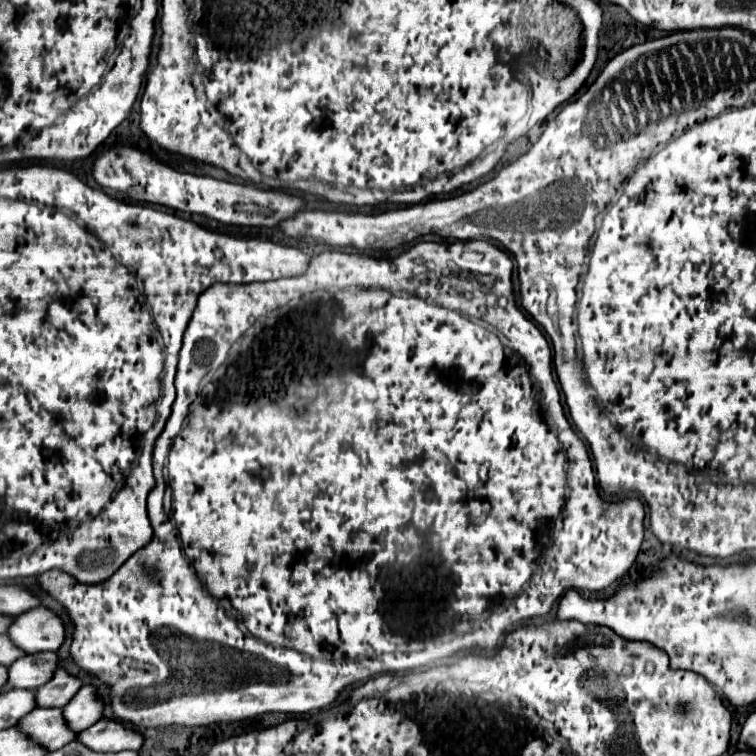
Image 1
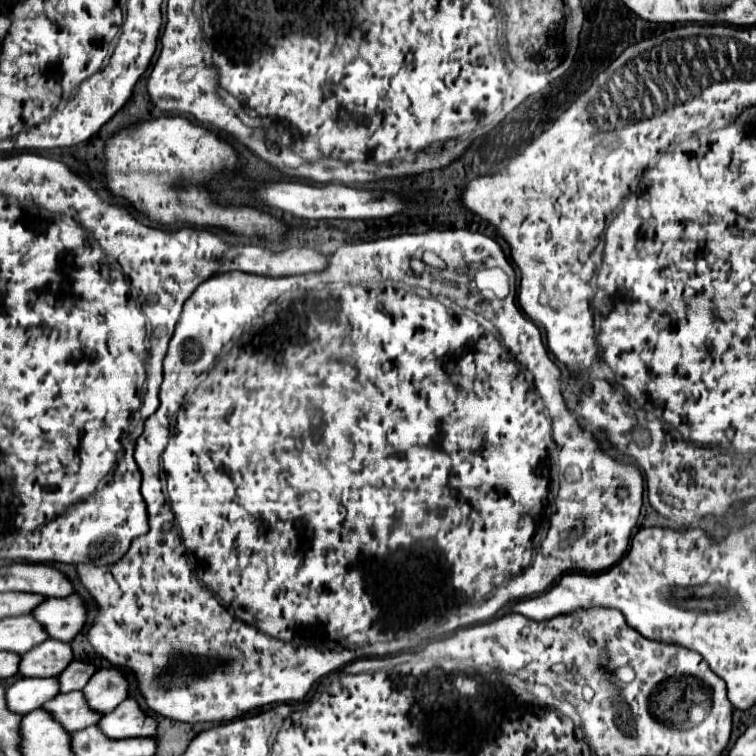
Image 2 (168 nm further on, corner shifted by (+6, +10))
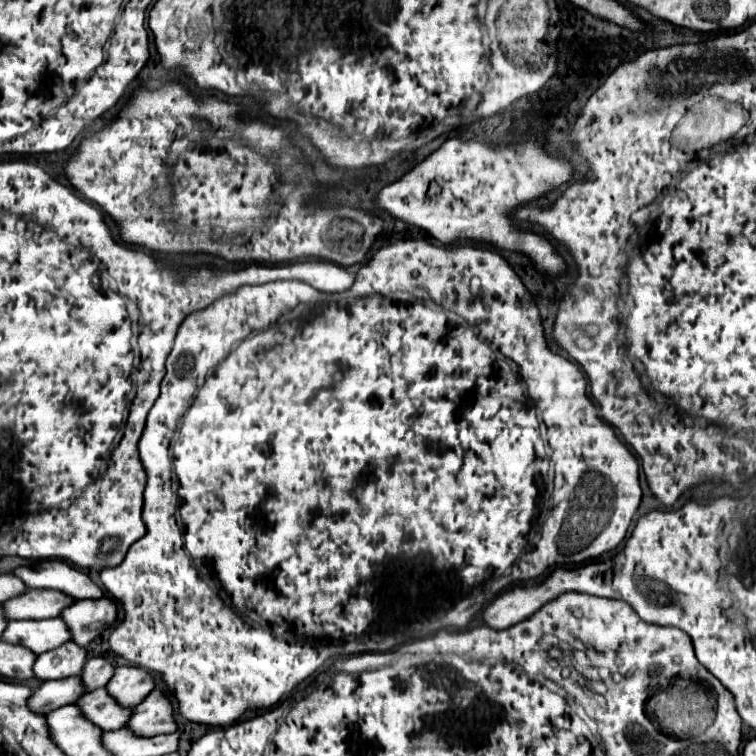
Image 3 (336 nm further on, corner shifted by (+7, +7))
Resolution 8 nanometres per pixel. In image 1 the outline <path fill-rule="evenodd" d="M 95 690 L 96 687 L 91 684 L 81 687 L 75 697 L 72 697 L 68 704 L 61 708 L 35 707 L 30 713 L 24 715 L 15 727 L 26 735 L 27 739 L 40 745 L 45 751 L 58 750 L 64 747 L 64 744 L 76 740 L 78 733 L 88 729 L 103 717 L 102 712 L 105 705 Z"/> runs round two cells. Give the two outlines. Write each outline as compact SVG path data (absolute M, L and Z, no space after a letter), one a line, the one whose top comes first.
M85 685L68 701L67 705L61 707L65 725L70 728L70 731L81 733L103 717L105 705L95 690L95 686Z
M35 707L15 725L30 741L45 751L58 750L76 740L77 733L65 725L61 708Z

